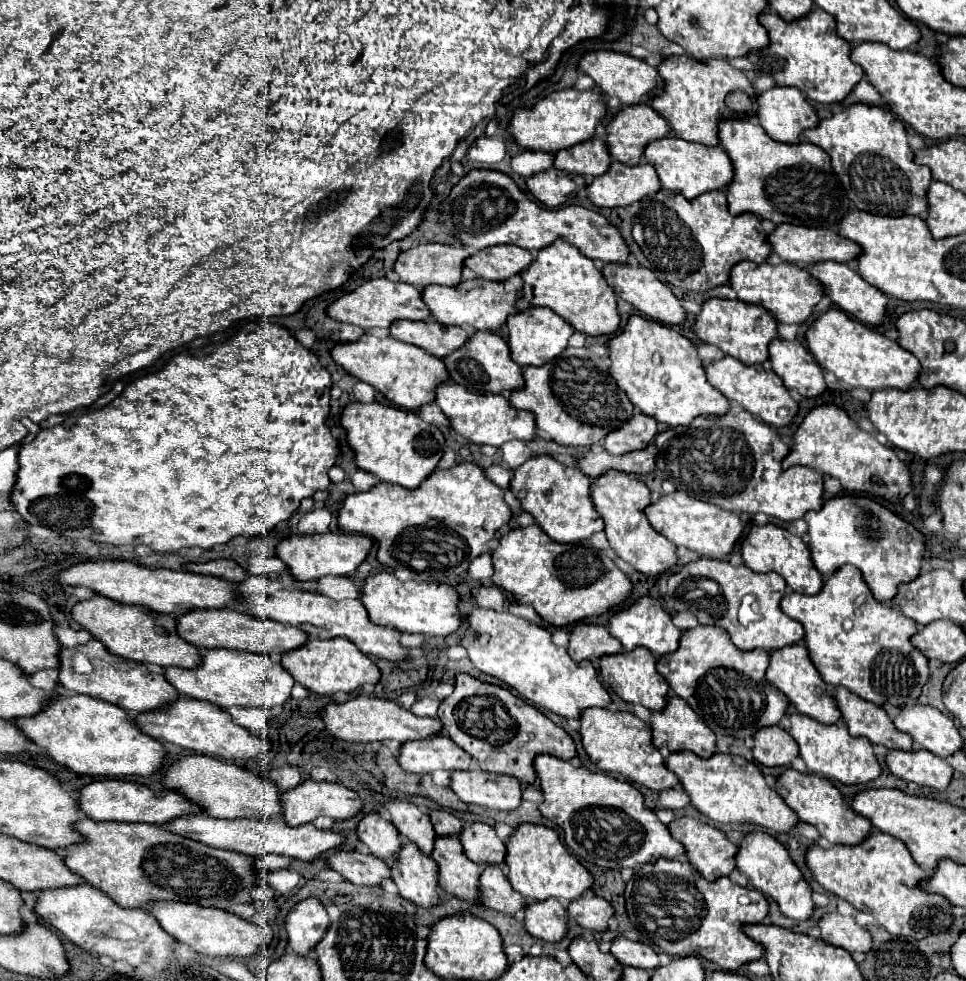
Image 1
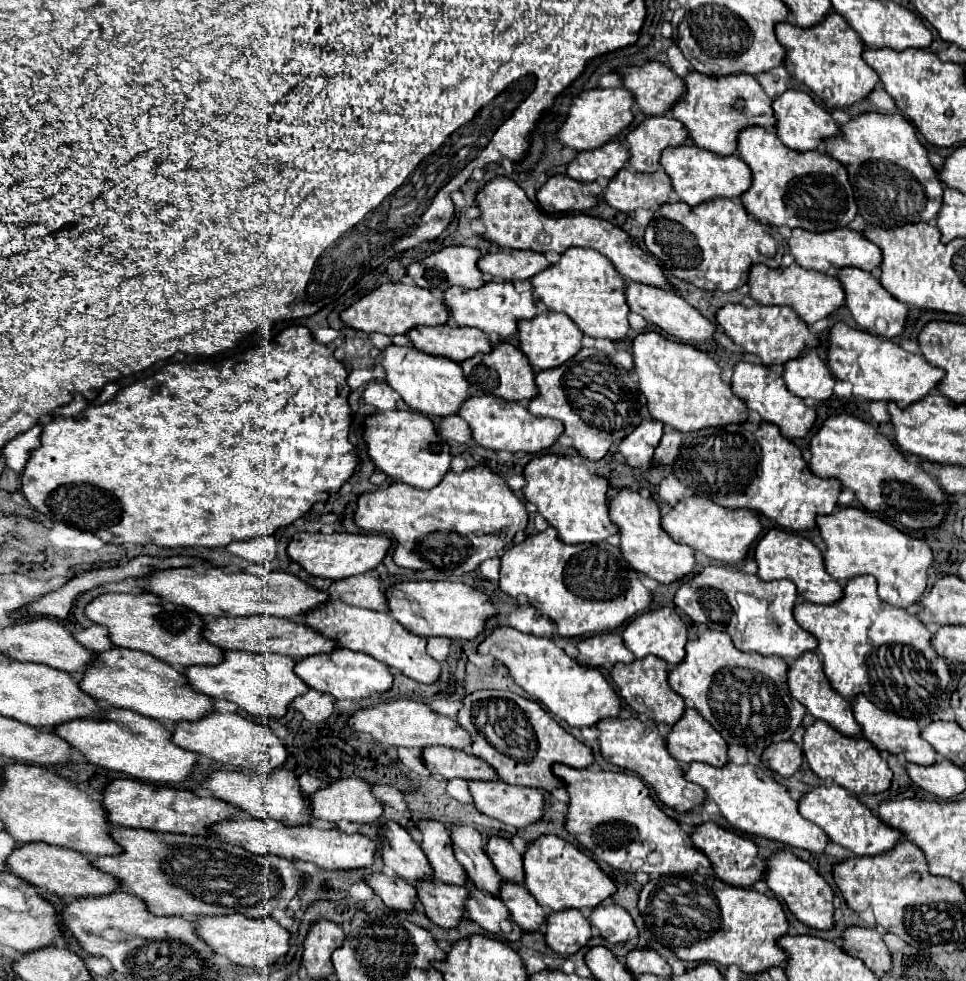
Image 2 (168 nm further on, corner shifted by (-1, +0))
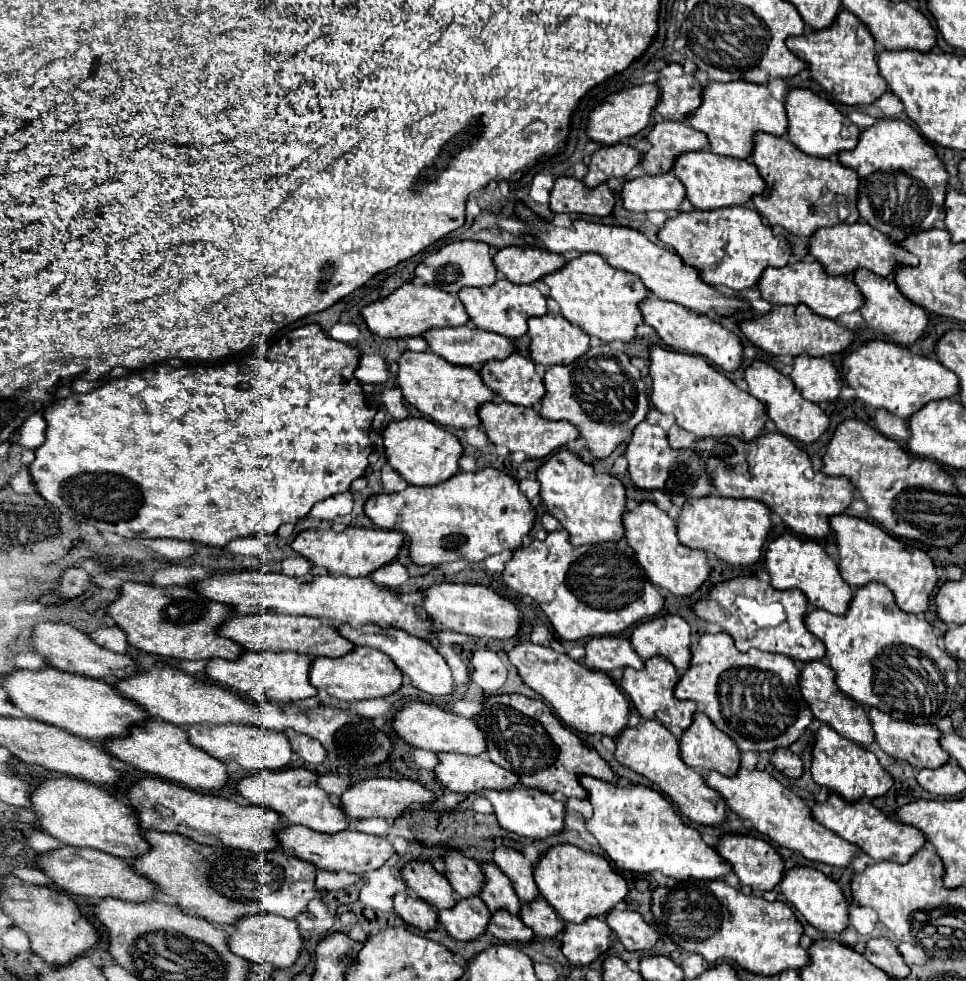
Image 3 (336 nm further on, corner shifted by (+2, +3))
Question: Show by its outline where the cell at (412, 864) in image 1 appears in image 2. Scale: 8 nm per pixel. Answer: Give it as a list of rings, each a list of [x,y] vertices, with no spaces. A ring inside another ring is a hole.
[[[433,882],[417,884],[417,894],[425,916],[445,930],[457,928],[467,918],[465,902],[469,898],[469,892],[465,888]]]

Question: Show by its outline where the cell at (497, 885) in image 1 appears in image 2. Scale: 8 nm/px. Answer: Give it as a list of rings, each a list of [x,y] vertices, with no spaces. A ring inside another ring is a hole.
[[[503,882],[503,886],[501,886],[501,900],[511,910],[513,920],[525,932],[537,932],[539,926],[547,918],[545,910],[537,904],[537,900],[533,900],[531,892],[525,890],[525,886],[521,886],[521,884]]]

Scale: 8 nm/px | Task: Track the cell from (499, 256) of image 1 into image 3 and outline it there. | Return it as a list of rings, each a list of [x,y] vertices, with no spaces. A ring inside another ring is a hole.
[[[530,245],[504,247],[494,255],[496,269],[512,283],[532,283],[548,273],[558,271],[564,263],[566,259],[562,255]]]

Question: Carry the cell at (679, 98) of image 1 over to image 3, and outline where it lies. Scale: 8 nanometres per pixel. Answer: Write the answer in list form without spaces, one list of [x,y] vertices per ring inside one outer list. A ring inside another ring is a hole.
[[[734,81],[734,83],[708,83],[702,93],[702,103],[696,111],[692,111],[686,121],[696,131],[706,133],[710,151],[716,155],[726,157],[738,157],[746,159],[752,151],[752,135],[756,131],[766,131],[772,135],[784,135],[786,133],[786,109],[784,103],[774,99],[766,85],[748,83],[748,81]]]

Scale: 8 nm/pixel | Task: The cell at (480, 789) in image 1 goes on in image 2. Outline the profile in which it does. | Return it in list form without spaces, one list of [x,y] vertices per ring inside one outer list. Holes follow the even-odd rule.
[[[503,780],[495,782],[469,782],[475,798],[475,808],[503,824],[525,828],[543,818],[545,796],[539,790],[511,786]]]

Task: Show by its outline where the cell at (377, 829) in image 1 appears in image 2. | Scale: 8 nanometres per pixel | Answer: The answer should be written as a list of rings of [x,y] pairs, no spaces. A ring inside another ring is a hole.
[[[387,822],[385,838],[387,838],[387,846],[381,848],[381,856],[385,866],[393,874],[407,880],[409,884],[435,878],[425,852],[403,826],[399,826],[397,822]]]

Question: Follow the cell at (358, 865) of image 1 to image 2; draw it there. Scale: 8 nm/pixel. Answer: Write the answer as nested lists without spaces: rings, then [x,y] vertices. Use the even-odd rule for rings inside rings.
[[[373,874],[367,878],[367,884],[375,890],[375,894],[385,902],[385,906],[401,910],[401,912],[413,912],[417,904],[417,890],[415,886],[409,886],[409,882],[387,876],[387,874]]]

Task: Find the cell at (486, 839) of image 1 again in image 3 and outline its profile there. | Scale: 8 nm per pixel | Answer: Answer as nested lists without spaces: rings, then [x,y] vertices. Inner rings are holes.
[[[496,847],[494,863],[510,879],[520,901],[532,901],[538,897],[538,889],[532,877],[532,863],[520,851],[510,847]]]

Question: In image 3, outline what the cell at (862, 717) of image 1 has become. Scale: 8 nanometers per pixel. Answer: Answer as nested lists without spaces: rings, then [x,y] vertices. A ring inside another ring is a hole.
[[[870,709],[868,717],[872,721],[872,729],[874,729],[874,739],[880,745],[880,749],[888,755],[892,755],[894,759],[902,759],[908,761],[910,765],[922,769],[922,767],[940,767],[948,761],[946,751],[940,747],[938,737],[940,731],[936,729],[936,725],[914,725],[914,723],[906,723],[906,721],[894,721],[890,715],[878,711],[878,709]]]

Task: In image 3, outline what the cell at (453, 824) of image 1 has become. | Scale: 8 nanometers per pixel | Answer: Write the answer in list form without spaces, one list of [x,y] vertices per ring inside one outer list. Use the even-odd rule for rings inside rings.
[[[492,861],[490,863],[480,863],[480,869],[484,873],[480,899],[486,903],[490,913],[506,909],[512,915],[518,915],[520,899],[514,893],[512,885],[510,885],[510,879]]]

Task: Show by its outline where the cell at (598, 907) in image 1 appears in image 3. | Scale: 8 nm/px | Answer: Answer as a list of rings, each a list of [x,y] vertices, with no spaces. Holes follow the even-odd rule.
[[[612,909],[606,915],[606,923],[628,951],[646,951],[658,941],[658,933],[636,911]]]

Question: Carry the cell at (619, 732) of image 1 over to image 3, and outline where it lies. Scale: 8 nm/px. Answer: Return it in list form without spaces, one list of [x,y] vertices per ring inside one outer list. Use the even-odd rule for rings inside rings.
[[[646,719],[642,723],[638,723],[636,727],[626,727],[614,741],[616,741],[616,753],[614,753],[616,761],[622,763],[624,767],[644,775],[652,783],[656,783],[660,787],[660,791],[664,795],[668,795],[678,805],[680,813],[686,815],[690,821],[702,823],[702,825],[718,825],[724,821],[726,803],[722,801],[720,793],[710,789],[704,783],[702,775],[680,759],[678,739],[672,737],[672,733],[660,721]]]

